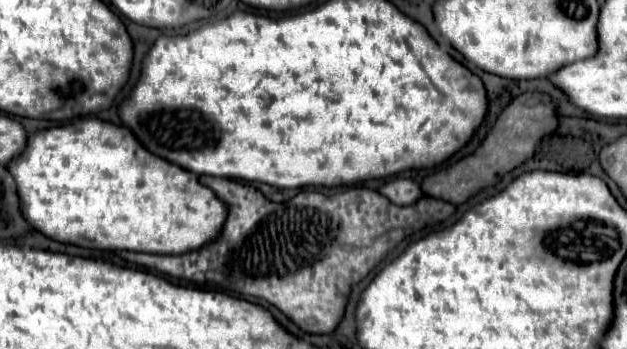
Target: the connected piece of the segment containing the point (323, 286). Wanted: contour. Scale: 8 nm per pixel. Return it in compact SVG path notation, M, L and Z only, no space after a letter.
M202 175L200 183L208 185L230 207L224 231L216 243L184 255L126 251L118 255L172 277L204 285L214 283L238 295L264 299L292 317L306 333L334 331L344 317L352 287L360 283L388 251L410 237L410 233L436 227L456 213L456 205L434 197L422 197L410 207L398 207L378 191L366 187L350 187L336 195L302 191L288 203L272 205L272 201L248 183L212 179L210 175Z

